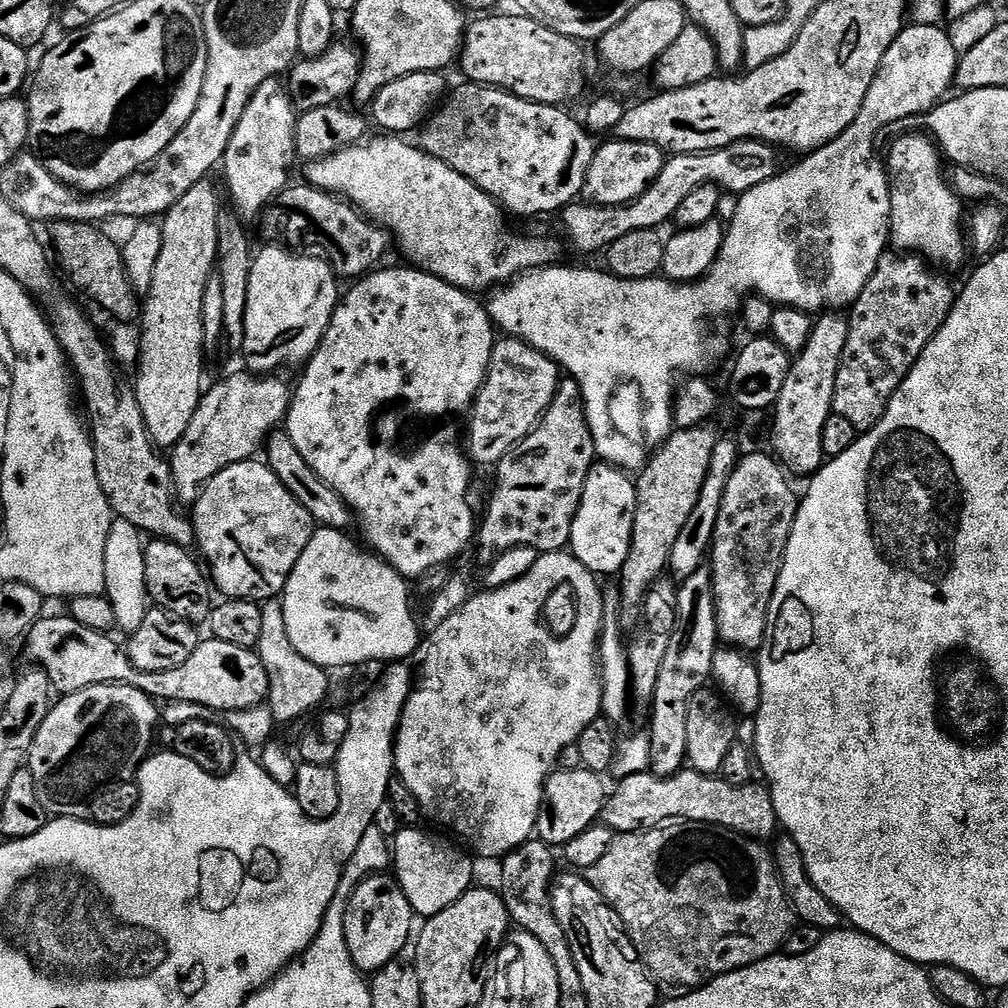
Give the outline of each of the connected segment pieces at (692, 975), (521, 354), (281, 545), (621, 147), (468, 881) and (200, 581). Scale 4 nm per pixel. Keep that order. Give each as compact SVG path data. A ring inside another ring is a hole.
M669 822L645 832L622 832L606 854L587 869L586 879L618 914L648 977L664 994L683 994L727 972L777 955L798 921L763 843L709 824Z
M497 339L484 384L472 401L468 419L466 455L473 465L499 464L501 458L524 436L529 436L554 400L562 369L546 354L521 340Z
M253 458L238 462L214 474L214 478L210 478L201 488L199 498L194 501L193 508L196 509L190 512L196 544L201 552L199 555L206 561L211 583L221 597L229 600L265 602L271 596L279 597L284 591L288 575L294 570L302 550L306 550L306 542L310 542L314 531L314 521L306 506L302 506L302 502L298 502L298 498L286 490L283 479L277 473L275 476L258 461Z
M624 138L601 143L590 162L590 170L586 170L586 182L580 196L587 203L598 206L628 204L644 194L658 174L662 174L665 159L666 153L650 142L634 142L631 138Z
M404 826L395 833L394 843L390 848L394 868L396 864L394 879L406 894L417 917L427 918L446 910L446 906L458 902L458 898L462 898L462 894L473 887L472 864L468 861L469 853L463 847L453 843L451 839L448 840L423 832L420 826Z
M149 539L144 546L146 590L149 601L157 609L193 626L200 626L207 621L208 615L212 613L214 588L201 561L195 555L192 557L192 554L189 549L178 546L169 540Z

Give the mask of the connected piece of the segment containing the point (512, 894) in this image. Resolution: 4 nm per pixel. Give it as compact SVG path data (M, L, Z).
M538 838L527 840L512 852L507 852L499 861L498 891L504 900L509 921L519 931L534 934L534 938L538 938L538 942L542 942L542 946L550 950L557 950L556 948L564 950L568 947L566 934L562 934L562 926L558 926L558 918L554 918L554 910L550 902L549 888L553 875L557 871L552 852L553 849Z

